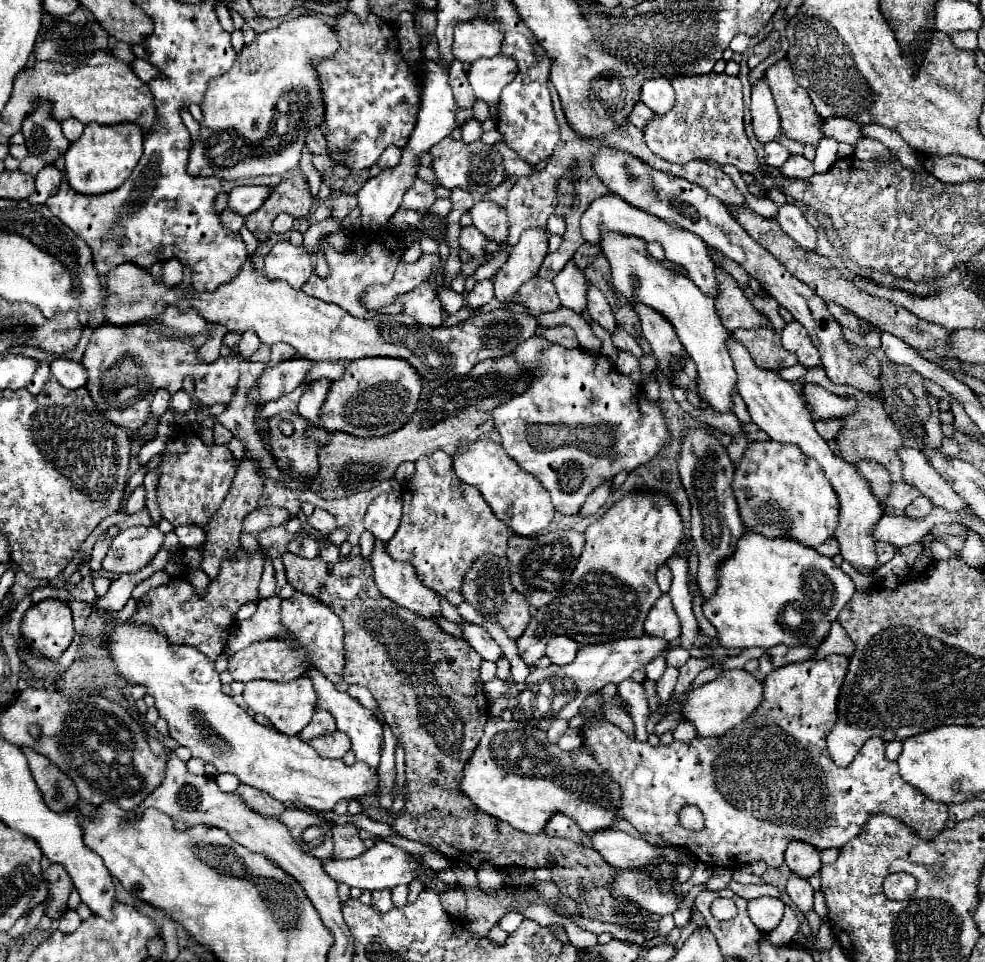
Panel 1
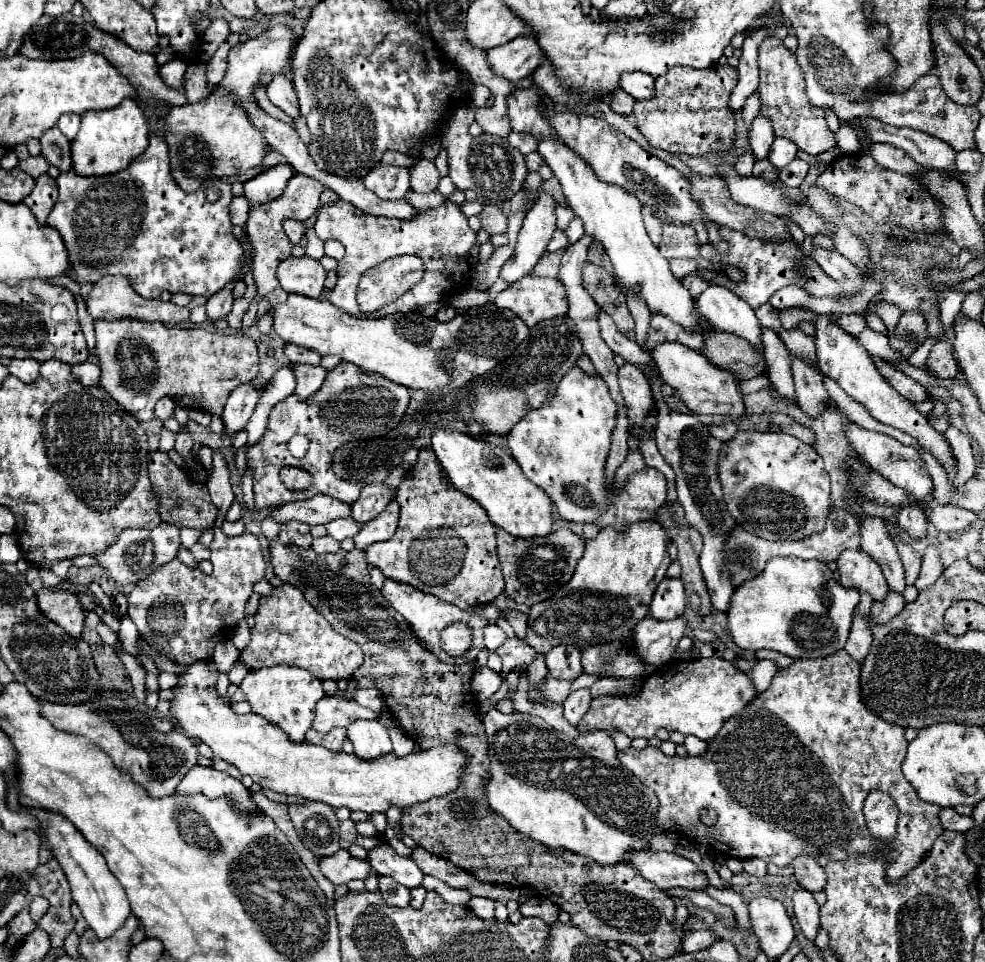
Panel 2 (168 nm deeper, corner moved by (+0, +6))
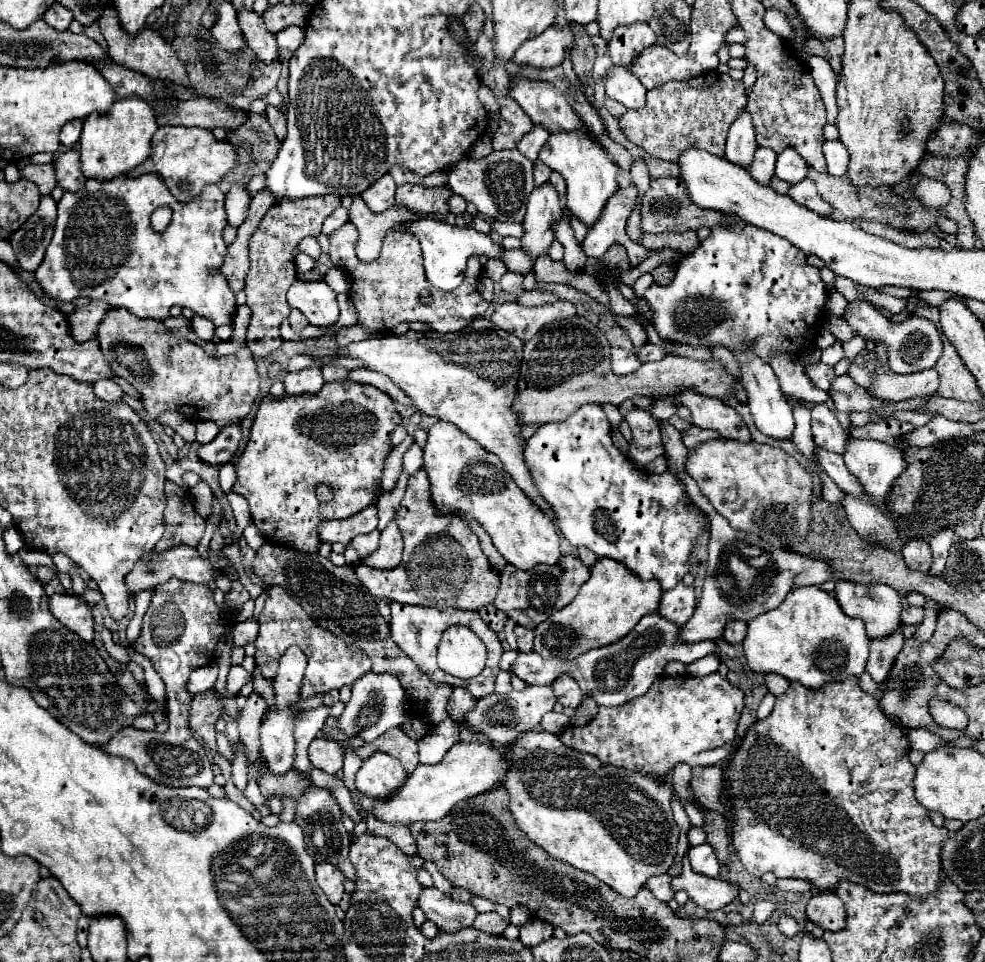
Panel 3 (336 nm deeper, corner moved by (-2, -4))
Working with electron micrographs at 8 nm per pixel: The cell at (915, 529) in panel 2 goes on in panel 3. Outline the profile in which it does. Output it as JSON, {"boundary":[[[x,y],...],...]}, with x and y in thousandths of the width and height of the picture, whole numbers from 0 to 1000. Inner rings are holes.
{"boundary":[[[922,561],[916,570],[916,578],[918,578],[920,588],[930,595],[942,595],[946,586],[944,568],[938,561]]]}

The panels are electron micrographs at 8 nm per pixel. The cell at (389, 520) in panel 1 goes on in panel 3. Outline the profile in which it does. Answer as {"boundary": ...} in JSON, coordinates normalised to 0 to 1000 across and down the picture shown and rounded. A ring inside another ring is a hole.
{"boundary":[[[398,541],[386,555],[386,568],[384,572],[370,582],[376,590],[388,590],[388,593],[398,593],[404,590],[408,584],[408,555]]]}

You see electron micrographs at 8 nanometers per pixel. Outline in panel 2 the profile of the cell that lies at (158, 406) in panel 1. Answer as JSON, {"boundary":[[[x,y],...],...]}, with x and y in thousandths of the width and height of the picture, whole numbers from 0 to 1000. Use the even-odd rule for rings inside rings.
{"boundary":[[[162,414],[162,418],[158,418],[158,432],[162,437],[169,437],[177,432],[177,424],[179,424],[179,418],[175,414]]]}

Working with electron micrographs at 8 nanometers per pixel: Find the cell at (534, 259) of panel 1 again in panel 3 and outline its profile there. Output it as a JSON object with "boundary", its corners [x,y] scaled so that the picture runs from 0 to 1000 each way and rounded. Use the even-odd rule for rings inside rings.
{"boundary":[[[558,189],[542,195],[536,208],[536,220],[532,229],[532,245],[530,245],[530,260],[536,262],[540,268],[546,268],[556,262],[558,254],[562,252],[560,235],[571,222],[571,210],[562,200]]]}

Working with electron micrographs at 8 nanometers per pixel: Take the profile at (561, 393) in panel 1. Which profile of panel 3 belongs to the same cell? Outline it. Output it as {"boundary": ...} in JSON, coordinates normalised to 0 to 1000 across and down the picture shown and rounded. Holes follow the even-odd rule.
{"boundary":[[[593,420],[583,432],[546,445],[534,459],[534,482],[552,520],[562,528],[564,545],[579,565],[595,568],[609,580],[621,580],[634,586],[650,603],[668,603],[672,613],[680,613],[694,601],[694,597],[698,597],[701,576],[711,555],[717,553],[721,538],[713,530],[701,528],[703,520],[696,514],[696,505],[679,490],[658,495],[654,489],[648,489],[636,472],[623,466],[619,449],[621,443],[611,422]]]}

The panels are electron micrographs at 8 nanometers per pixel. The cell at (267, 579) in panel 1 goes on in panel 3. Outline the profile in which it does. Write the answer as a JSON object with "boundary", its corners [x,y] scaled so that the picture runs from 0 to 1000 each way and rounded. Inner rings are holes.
{"boundary":[[[250,644],[244,649],[238,649],[238,672],[258,669],[260,661],[262,661],[262,647],[260,644]]]}

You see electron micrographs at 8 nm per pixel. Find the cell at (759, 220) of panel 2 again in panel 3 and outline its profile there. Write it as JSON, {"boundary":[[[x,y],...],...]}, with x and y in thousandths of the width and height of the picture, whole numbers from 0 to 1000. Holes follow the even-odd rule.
{"boundary":[[[664,185],[660,189],[660,195],[656,198],[656,202],[650,208],[650,237],[652,241],[684,241],[684,239],[709,239],[713,235],[725,237],[725,233],[729,233],[735,225],[733,220],[727,218],[715,218],[709,216],[707,212],[703,212],[703,208],[696,204],[696,198],[692,195],[692,189],[684,187],[684,185]]]}

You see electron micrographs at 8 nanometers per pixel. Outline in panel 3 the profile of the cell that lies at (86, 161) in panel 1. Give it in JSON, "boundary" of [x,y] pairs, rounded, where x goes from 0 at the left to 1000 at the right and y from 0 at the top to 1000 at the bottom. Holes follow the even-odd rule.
{"boundary":[[[140,100],[118,104],[116,112],[112,112],[112,116],[108,119],[99,116],[91,119],[85,125],[85,135],[81,141],[81,168],[85,183],[99,187],[114,187],[138,175],[152,162],[154,158],[152,146],[158,135],[160,129],[154,110],[148,104],[140,104]]]}

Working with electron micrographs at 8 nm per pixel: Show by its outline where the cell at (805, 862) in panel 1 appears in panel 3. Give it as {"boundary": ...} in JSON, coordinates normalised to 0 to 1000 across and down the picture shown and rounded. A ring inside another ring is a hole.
{"boundary":[[[837,925],[830,927],[826,933],[822,933],[818,944],[818,954],[824,960],[835,963],[835,967],[851,969],[859,960],[859,944],[849,929]]]}

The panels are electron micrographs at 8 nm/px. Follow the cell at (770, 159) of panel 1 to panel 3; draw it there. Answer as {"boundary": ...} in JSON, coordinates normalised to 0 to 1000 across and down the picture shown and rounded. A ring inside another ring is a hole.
{"boundary":[[[798,154],[794,160],[790,160],[788,166],[788,183],[800,191],[808,191],[816,187],[820,181],[820,170],[806,158],[806,154]]]}

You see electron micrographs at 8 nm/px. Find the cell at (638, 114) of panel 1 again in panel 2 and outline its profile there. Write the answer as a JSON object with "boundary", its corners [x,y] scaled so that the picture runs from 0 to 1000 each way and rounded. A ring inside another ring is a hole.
{"boundary":[[[627,94],[625,98],[621,98],[621,104],[619,104],[619,112],[631,121],[640,121],[642,119],[642,110],[646,108],[646,104],[634,96],[634,94]]]}

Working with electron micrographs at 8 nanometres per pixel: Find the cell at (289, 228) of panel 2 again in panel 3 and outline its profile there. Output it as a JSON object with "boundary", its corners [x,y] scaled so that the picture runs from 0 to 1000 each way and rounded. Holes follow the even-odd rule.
{"boundary":[[[309,247],[309,249],[303,254],[303,260],[309,262],[309,264],[313,264],[313,266],[317,266],[319,270],[327,264],[327,260],[325,260],[321,247]]]}

